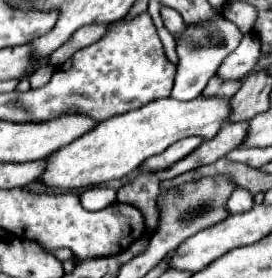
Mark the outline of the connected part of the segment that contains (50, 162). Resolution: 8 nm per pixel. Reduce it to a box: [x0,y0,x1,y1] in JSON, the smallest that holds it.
[39,97,229,191]

